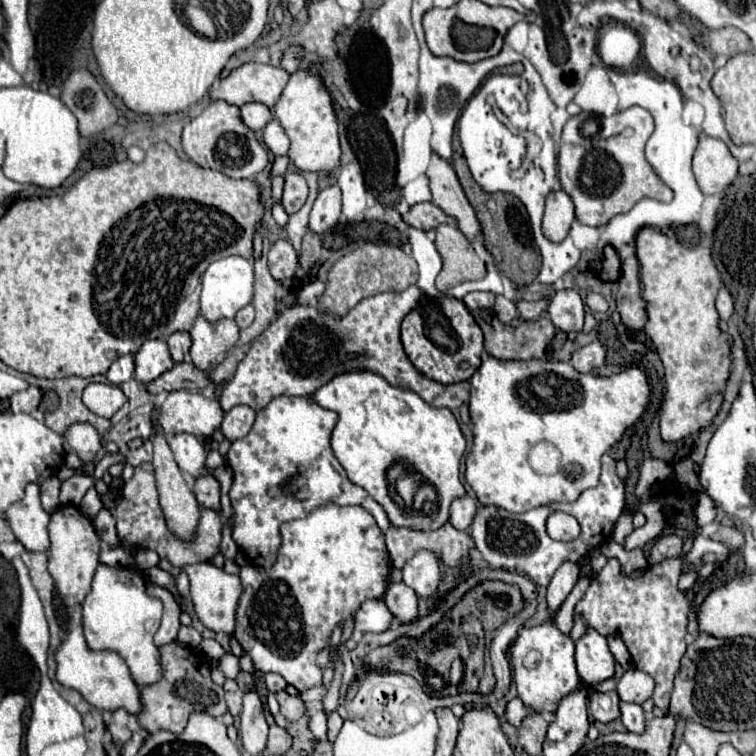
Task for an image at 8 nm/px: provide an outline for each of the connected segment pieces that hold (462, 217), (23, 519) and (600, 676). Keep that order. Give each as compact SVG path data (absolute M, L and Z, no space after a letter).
M439 156L431 158L429 170L427 170L429 182L431 182L431 192L433 192L433 202L447 214L457 220L459 230L469 242L475 242L475 238L481 234L479 220L475 216L473 206L463 194L463 188L451 168L449 162L441 160Z
M29 484L25 488L25 498L11 504L5 512L5 518L17 538L31 552L49 550L49 514L41 508L39 486Z
M587 632L575 642L577 674L587 688L615 676L615 658L607 646L607 638L599 632Z

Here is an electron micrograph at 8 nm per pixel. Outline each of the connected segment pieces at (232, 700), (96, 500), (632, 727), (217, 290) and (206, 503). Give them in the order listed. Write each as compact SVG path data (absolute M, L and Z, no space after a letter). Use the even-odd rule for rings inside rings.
M225 680L225 686L223 688L225 688L225 700L227 700L227 706L229 706L229 714L237 720L239 714L241 714L241 708L243 708L243 704L241 704L243 692L237 686L235 680Z
M89 488L89 490L87 490L87 494L83 496L81 504L79 504L79 510L81 510L81 514L93 520L101 508L103 508L103 504L101 504L101 498L99 498L99 494L95 492L95 488Z
M621 702L621 712L623 712L623 726L629 732L635 732L635 734L645 732L645 712L639 704Z
M229 256L215 260L201 278L201 316L215 324L223 318L235 318L235 314L253 300L253 262L241 256Z
M203 476L201 480L195 480L195 488L193 488L197 502L201 508L209 508L219 512L221 504L219 504L219 484L213 476Z

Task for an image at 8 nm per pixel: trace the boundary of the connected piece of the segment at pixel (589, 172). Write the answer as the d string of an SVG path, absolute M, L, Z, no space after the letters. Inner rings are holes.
M617 102L617 114L613 114L613 116L581 112L577 116L569 118L569 122L563 126L563 134L559 140L559 154L557 154L559 172L557 172L557 176L559 176L561 190L571 196L571 200L577 208L575 218L581 224L605 226L613 216L629 212L635 206L635 202L639 202L641 198L653 198L659 202L673 200L673 192L657 178L657 174L649 168L649 164L643 156L645 142L649 140L651 134L653 134L653 118L641 106L631 106L631 108L619 110L619 102Z

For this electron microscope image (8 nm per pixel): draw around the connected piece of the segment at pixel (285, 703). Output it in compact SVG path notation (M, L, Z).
M285 690L277 692L277 702L281 706L281 714L289 720L289 722L297 722L301 716L305 716L305 704L299 696L289 696Z

